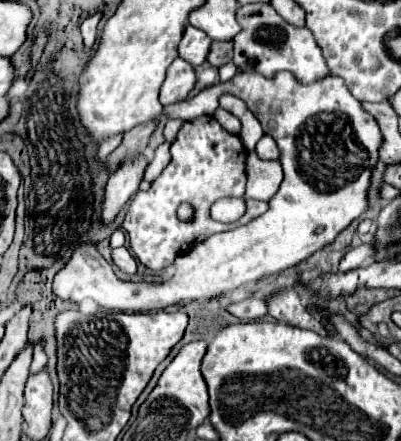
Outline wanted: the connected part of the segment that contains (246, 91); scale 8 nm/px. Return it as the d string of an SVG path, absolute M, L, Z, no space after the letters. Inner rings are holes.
M237 72L237 76L231 82L205 88L189 100L168 105L165 107L165 113L168 119L179 118L185 121L201 115L212 116L218 108L219 97L224 93L235 94L237 98L241 98L247 104L247 108L255 114L255 118L261 122L263 132L271 134L271 138L277 142L281 150L285 178L281 182L279 192L271 198L269 210L263 216L255 218L253 222L229 232L213 234L205 242L181 254L175 262L177 266L175 274L171 276L171 280L163 280L163 282L125 282L115 276L111 264L107 264L105 258L97 252L96 245L81 244L75 248L75 254L71 256L67 266L61 272L57 272L53 280L53 292L59 298L77 304L81 300L87 300L89 296L99 306L109 310L121 310L121 312L151 312L151 310L163 310L177 304L185 306L194 300L207 301L223 292L235 290L247 282L257 282L265 276L279 274L291 266L297 266L317 250L323 250L325 246L333 244L335 238L351 222L355 222L367 212L369 206L367 192L371 184L371 172L379 162L379 148L383 144L383 136L379 132L377 120L363 110L361 102L347 90L341 78L329 76L323 78L321 82L301 86L289 72L281 72L273 80L261 78L261 74Z

